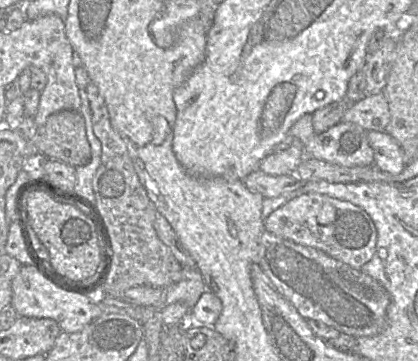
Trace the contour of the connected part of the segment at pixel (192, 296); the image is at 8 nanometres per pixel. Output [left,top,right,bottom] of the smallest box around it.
[164,268,207,308]

